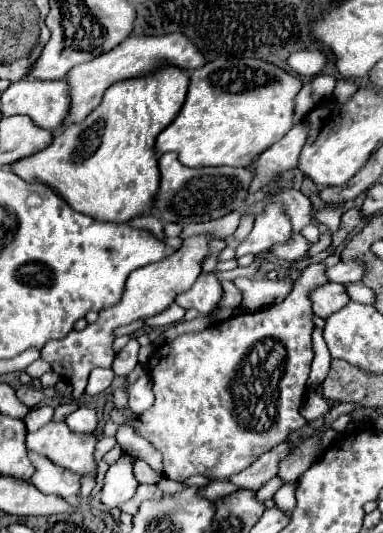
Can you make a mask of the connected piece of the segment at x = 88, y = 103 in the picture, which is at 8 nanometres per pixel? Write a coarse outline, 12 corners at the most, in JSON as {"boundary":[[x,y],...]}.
{"boundary":[[183,34],[131,36],[67,74],[61,128],[85,120],[113,82],[205,58]]}

